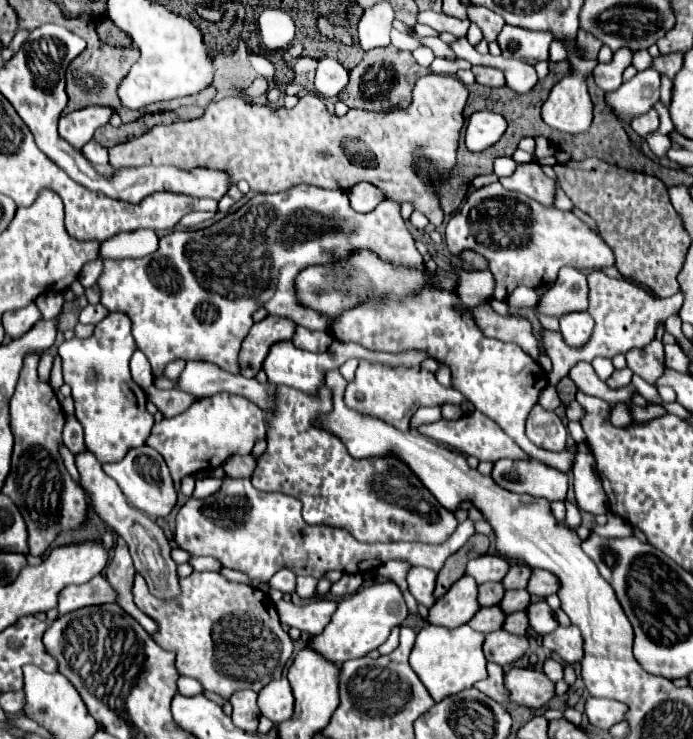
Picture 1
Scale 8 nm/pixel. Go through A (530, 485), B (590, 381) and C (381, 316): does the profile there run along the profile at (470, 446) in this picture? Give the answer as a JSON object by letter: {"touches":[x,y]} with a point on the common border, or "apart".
{"A":{"touches":[511,458]},"B":"apart","C":{"touches":[503,431]}}

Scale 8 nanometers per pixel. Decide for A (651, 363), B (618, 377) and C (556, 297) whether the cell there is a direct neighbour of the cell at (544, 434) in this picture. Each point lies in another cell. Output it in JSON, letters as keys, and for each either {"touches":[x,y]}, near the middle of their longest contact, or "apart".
{"A":"apart","B":"apart","C":"apart"}

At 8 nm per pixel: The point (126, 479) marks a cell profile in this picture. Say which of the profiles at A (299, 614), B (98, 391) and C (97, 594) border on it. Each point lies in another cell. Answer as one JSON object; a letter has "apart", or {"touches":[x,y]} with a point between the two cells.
{"A":"apart","B":{"touches":[124,455]},"C":"apart"}

